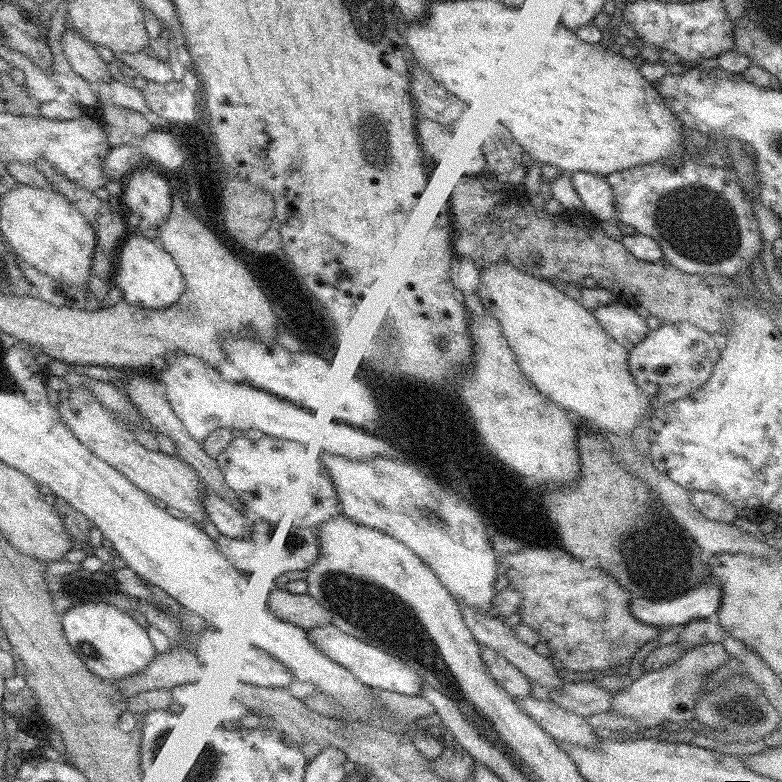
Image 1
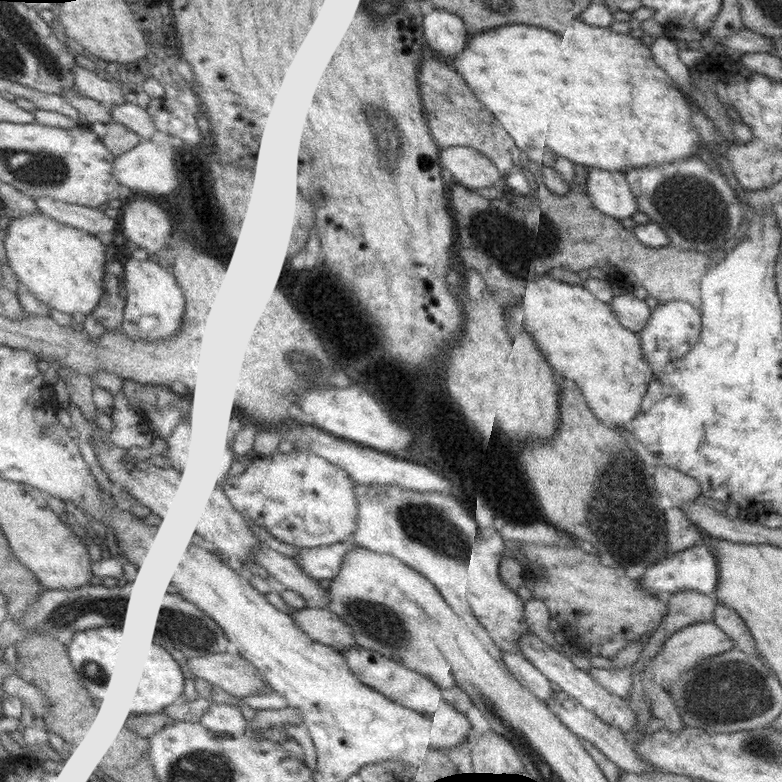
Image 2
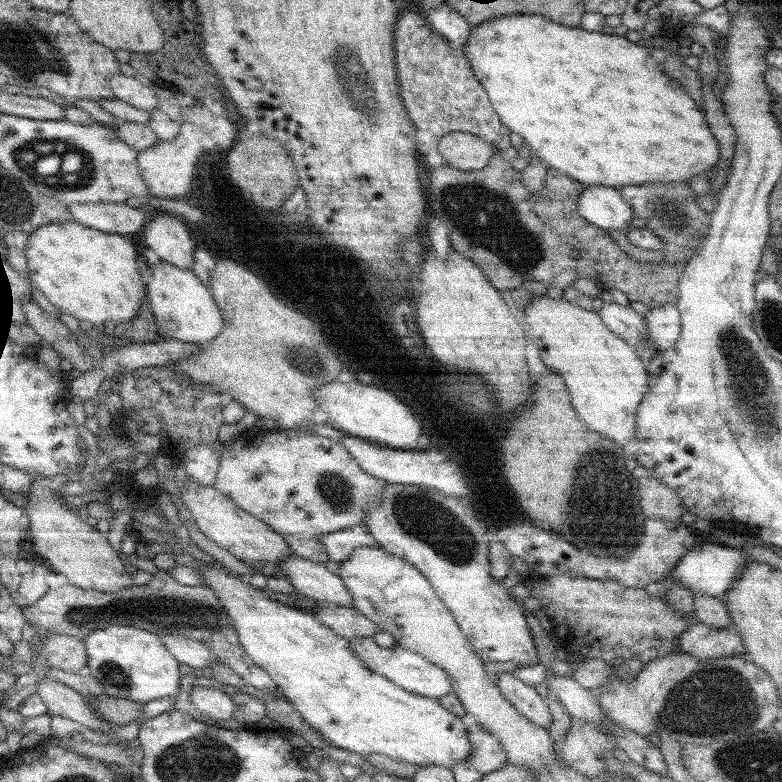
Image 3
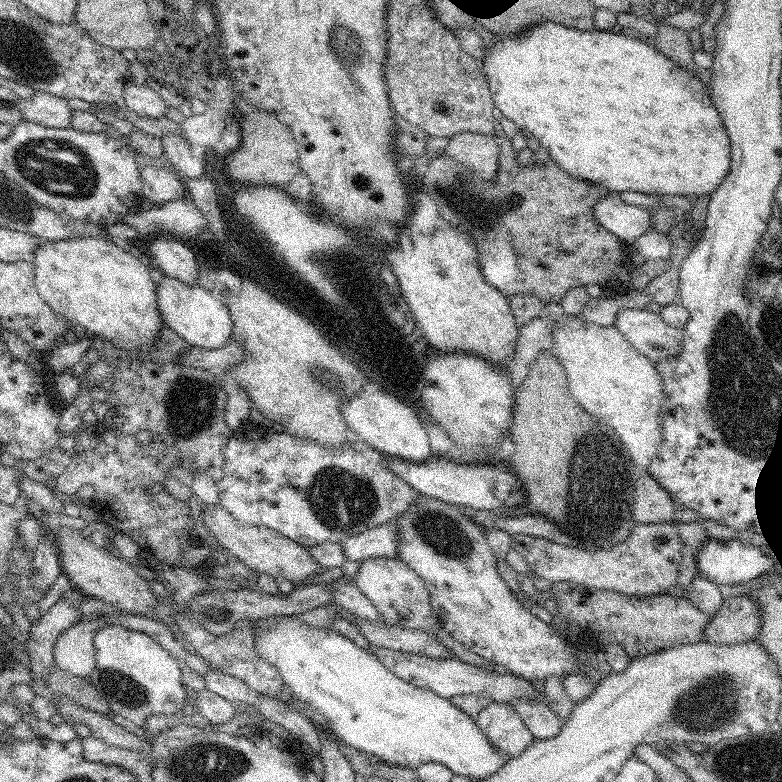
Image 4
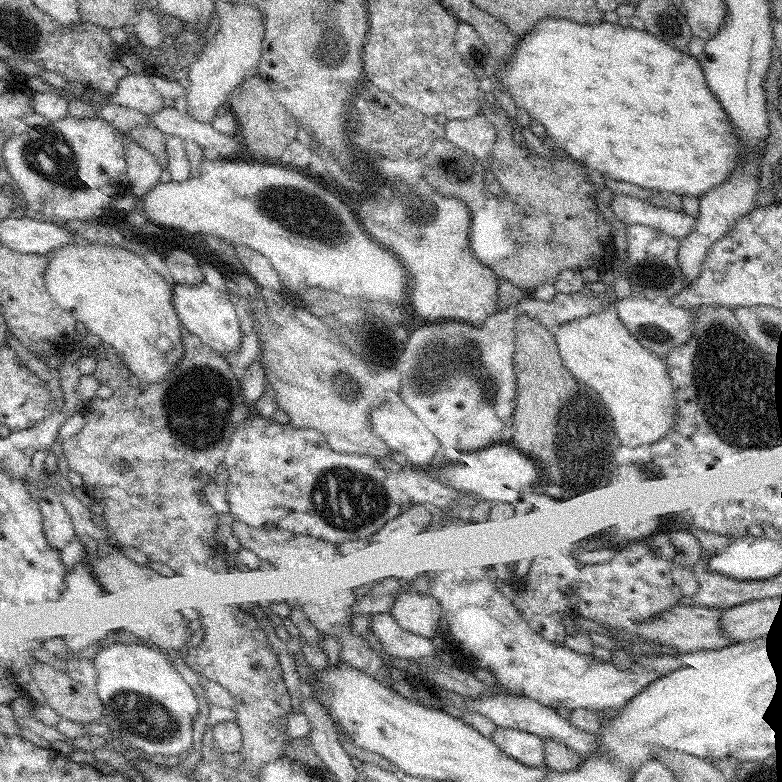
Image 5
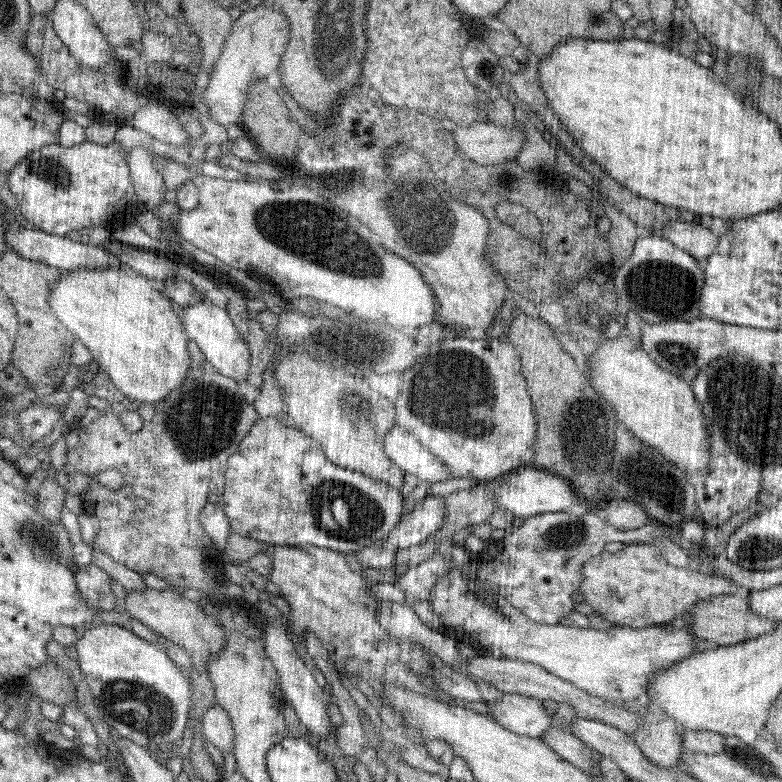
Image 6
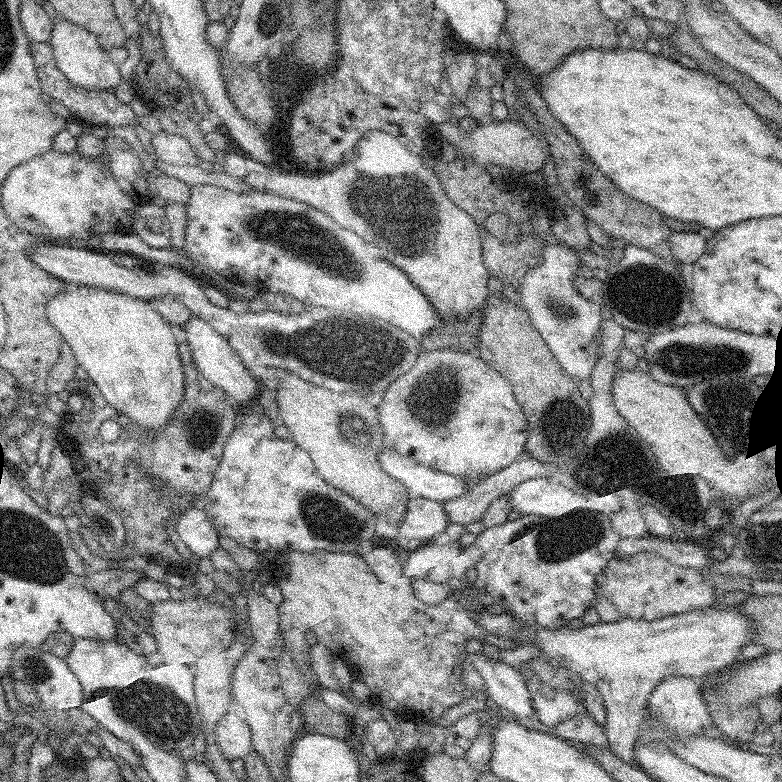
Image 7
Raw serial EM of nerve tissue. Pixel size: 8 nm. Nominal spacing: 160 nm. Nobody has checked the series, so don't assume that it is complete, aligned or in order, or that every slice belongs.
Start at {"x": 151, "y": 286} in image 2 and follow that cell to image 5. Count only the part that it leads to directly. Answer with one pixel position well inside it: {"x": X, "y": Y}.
{"x": 206, "y": 313}

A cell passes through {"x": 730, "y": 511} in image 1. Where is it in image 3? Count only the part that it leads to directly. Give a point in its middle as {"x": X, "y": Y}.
{"x": 657, "y": 501}

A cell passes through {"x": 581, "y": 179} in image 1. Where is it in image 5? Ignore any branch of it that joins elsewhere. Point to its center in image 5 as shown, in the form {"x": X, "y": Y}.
{"x": 630, "y": 210}

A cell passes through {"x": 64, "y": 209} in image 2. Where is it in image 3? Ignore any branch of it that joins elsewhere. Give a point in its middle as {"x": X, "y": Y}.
{"x": 111, "y": 218}

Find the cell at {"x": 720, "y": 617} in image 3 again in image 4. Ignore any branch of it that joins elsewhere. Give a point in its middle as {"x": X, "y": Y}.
{"x": 703, "y": 594}

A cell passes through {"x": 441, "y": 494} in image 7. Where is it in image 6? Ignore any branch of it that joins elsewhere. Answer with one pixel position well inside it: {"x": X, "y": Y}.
{"x": 414, "y": 459}

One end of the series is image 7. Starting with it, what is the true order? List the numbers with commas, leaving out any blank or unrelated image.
7, 6, 5, 4, 3, 2, 1

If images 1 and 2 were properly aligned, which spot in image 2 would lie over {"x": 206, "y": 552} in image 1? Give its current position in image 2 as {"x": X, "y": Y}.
{"x": 225, "y": 573}

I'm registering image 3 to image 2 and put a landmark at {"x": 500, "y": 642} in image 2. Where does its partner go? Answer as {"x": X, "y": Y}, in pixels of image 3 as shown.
{"x": 483, "y": 648}

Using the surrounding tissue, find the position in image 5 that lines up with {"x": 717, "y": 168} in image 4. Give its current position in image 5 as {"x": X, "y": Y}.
{"x": 708, "y": 157}

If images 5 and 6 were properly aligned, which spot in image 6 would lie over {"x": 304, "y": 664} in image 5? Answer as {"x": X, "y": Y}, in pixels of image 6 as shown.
{"x": 293, "y": 644}

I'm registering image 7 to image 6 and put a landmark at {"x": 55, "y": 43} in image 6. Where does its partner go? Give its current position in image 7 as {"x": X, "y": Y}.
{"x": 41, "y": 47}

